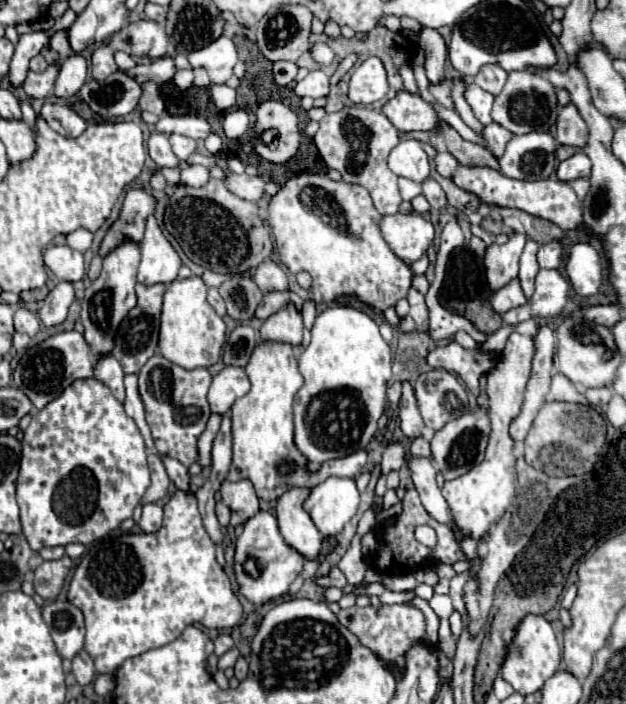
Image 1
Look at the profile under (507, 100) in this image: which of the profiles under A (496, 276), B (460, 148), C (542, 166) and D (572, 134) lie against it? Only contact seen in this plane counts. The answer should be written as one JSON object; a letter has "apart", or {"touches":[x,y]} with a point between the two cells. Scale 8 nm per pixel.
{"A":"apart","B":"apart","C":{"touches":[533,130]},"D":{"touches":[556,117]}}

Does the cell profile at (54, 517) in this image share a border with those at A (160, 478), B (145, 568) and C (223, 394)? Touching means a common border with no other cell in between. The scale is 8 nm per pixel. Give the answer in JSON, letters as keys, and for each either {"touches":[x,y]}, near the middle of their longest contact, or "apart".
{"A":{"touches":[150,477]},"B":{"touches":[100,539]},"C":"apart"}

